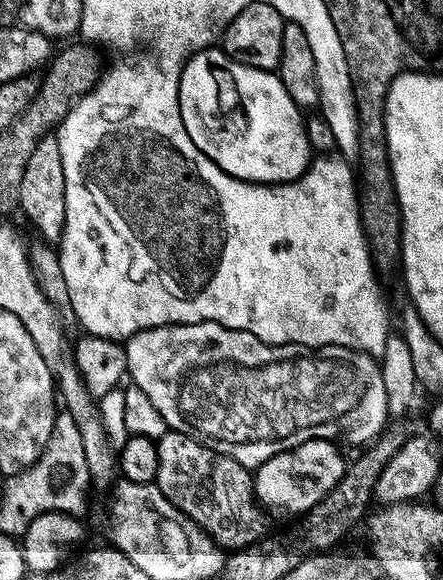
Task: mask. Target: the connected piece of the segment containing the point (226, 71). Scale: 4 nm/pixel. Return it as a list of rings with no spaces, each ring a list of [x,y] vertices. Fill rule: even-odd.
[[[208,48],[201,50],[198,54],[193,54],[184,61],[183,70],[179,74],[179,107],[181,108],[181,120],[185,124],[185,132],[189,132],[189,140],[193,140],[193,144],[197,144],[197,148],[201,148],[201,152],[205,152],[205,156],[209,156],[209,160],[217,163],[226,174],[231,175],[232,179],[256,184],[294,182],[307,171],[307,167],[312,161],[313,151],[311,145],[307,142],[307,127],[304,115],[299,115],[302,114],[300,107],[296,106],[294,100],[289,96],[289,92],[285,92],[278,73],[249,68],[245,64],[234,62],[229,55],[223,53],[222,49]]]

